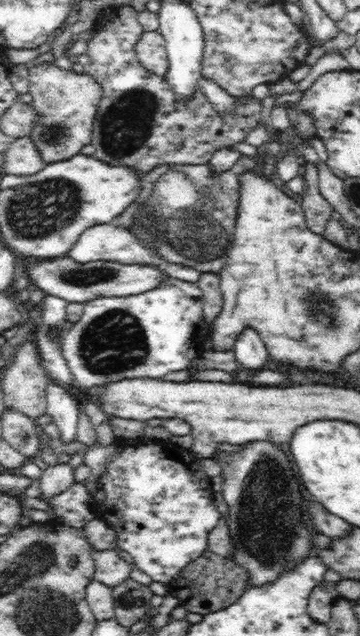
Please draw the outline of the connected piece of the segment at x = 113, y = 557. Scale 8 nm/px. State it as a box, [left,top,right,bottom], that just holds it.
[93,549,133,589]

